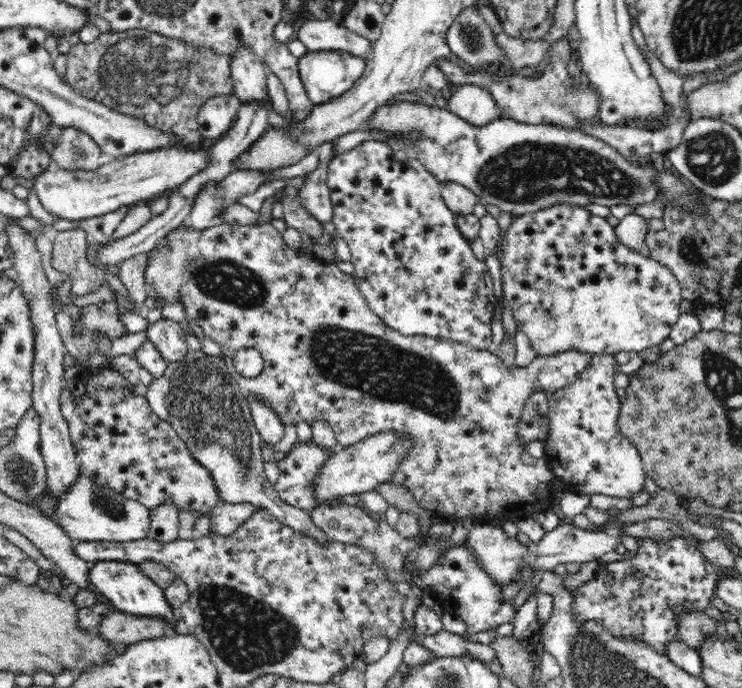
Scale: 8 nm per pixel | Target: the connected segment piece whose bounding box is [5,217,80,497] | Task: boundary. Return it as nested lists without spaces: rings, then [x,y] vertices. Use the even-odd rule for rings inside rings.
[[[7,217],[6,233],[10,247],[14,251],[14,270],[17,272],[17,281],[29,301],[30,319],[34,327],[34,362],[32,362],[32,407],[38,411],[40,417],[40,445],[41,455],[46,465],[47,486],[50,493],[57,497],[74,484],[77,474],[80,473],[80,465],[77,460],[76,451],[72,438],[69,434],[69,424],[61,413],[59,398],[64,388],[62,366],[66,353],[62,336],[58,333],[56,326],[56,314],[54,313],[52,286],[48,283],[46,273],[42,269],[42,258],[36,248],[34,237],[26,233],[20,227],[20,219]]]

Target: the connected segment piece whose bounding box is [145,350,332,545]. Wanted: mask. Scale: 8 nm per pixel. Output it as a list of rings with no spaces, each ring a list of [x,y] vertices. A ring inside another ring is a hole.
[[[190,351],[188,356],[200,356],[200,364],[192,364],[192,366],[180,366],[176,362],[168,362],[164,376],[157,378],[148,385],[146,392],[146,400],[148,401],[151,411],[160,417],[160,420],[168,421],[172,429],[176,431],[176,435],[185,443],[188,452],[197,460],[204,468],[211,472],[212,480],[219,492],[219,498],[222,502],[228,504],[240,504],[240,502],[248,502],[260,509],[269,510],[282,524],[288,525],[296,532],[302,533],[312,539],[316,539],[320,545],[325,545],[329,538],[320,530],[314,522],[312,522],[309,511],[296,508],[291,504],[280,500],[280,496],[276,494],[276,489],[264,473],[264,460],[262,459],[262,439],[259,431],[255,428],[246,404],[246,397],[240,392],[240,387],[234,377],[230,378],[231,373],[226,374],[224,370],[231,370],[225,359],[221,356],[204,354],[204,351]]]

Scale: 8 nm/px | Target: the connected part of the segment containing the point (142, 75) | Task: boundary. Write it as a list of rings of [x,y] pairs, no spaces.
[[[146,29],[100,33],[92,43],[80,41],[67,52],[65,80],[76,93],[101,102],[120,114],[145,120],[162,132],[172,132],[184,148],[203,143],[196,114],[212,96],[234,94],[230,76],[230,57],[206,47],[194,47]]]

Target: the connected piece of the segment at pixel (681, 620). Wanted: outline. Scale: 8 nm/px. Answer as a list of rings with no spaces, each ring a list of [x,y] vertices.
[[[682,613],[677,618],[677,627],[680,632],[680,641],[687,646],[699,650],[706,637],[716,634],[715,620],[706,613]]]

